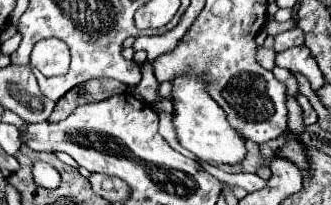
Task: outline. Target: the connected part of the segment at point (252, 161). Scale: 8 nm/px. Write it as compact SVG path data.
M249 142L247 150L249 150L247 158L241 164L237 164L237 166L219 166L219 168L225 170L225 172L255 172L261 166L261 162L263 162L261 156L259 156L259 146Z

